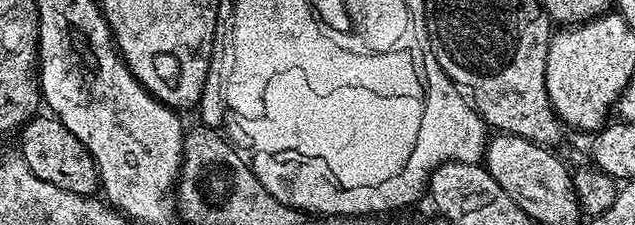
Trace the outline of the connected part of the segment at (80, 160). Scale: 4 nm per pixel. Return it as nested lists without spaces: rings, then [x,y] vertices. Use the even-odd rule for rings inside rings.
[[[38,114],[22,125],[22,161],[28,166],[28,170],[32,170],[32,174],[36,174],[36,178],[44,178],[44,182],[52,182],[52,186],[60,186],[60,190],[68,190],[81,196],[94,196],[100,185],[92,154],[88,154],[80,138],[76,138],[72,130],[65,128],[53,115],[45,115]]]

